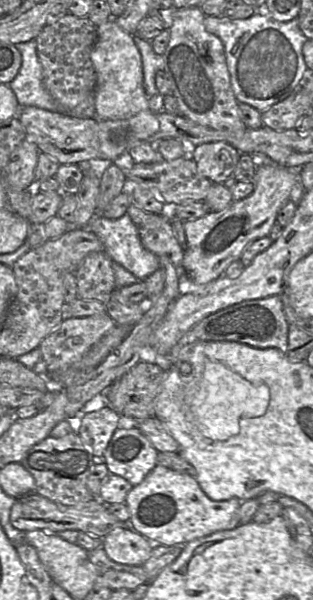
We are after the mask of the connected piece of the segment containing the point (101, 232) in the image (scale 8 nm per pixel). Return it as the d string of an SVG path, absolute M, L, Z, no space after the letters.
M127 213L118 219L109 219L94 214L82 229L96 234L112 261L123 266L138 280L144 280L160 267L159 257L143 246L139 236L139 227Z

